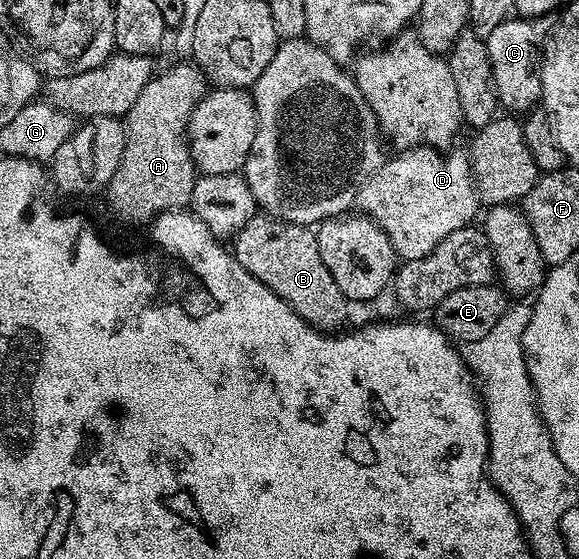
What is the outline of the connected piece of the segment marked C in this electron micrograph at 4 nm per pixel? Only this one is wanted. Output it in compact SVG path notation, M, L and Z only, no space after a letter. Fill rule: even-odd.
M538 16L534 20L508 18L484 38L498 103L505 111L506 108L510 111L507 113L529 113L541 101L542 57L551 27L551 21L544 16Z

